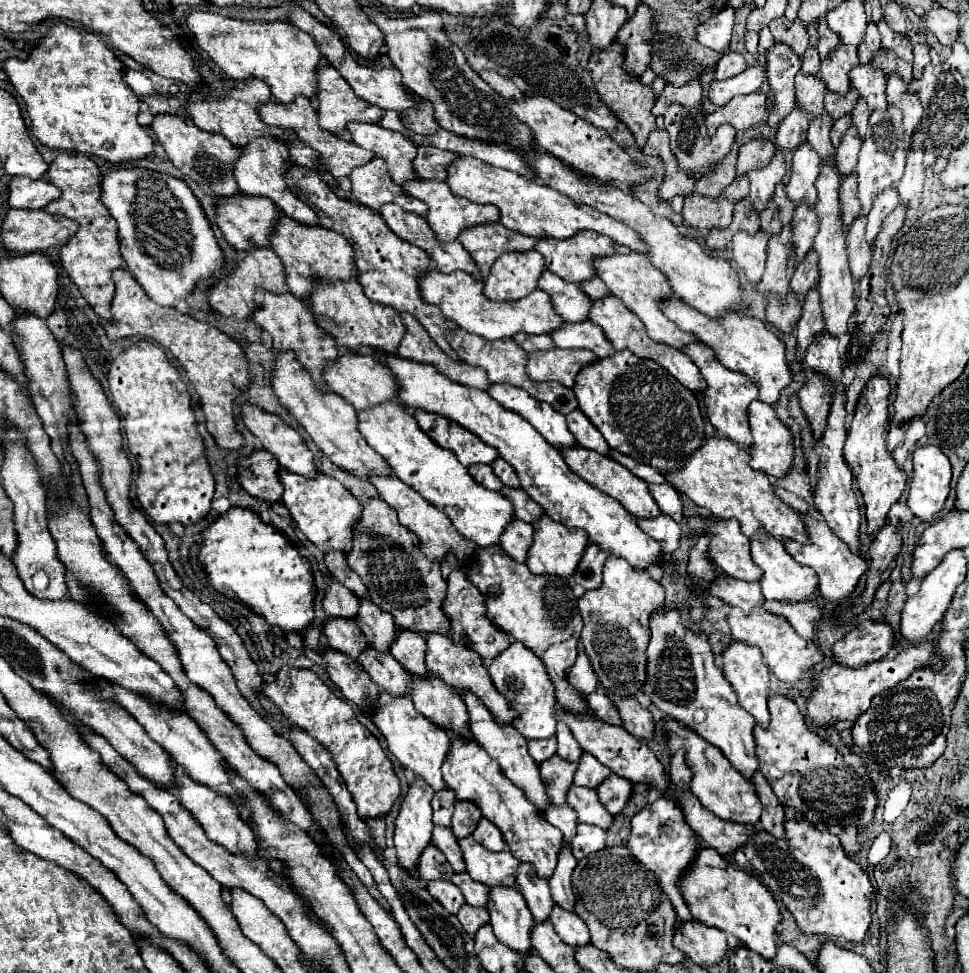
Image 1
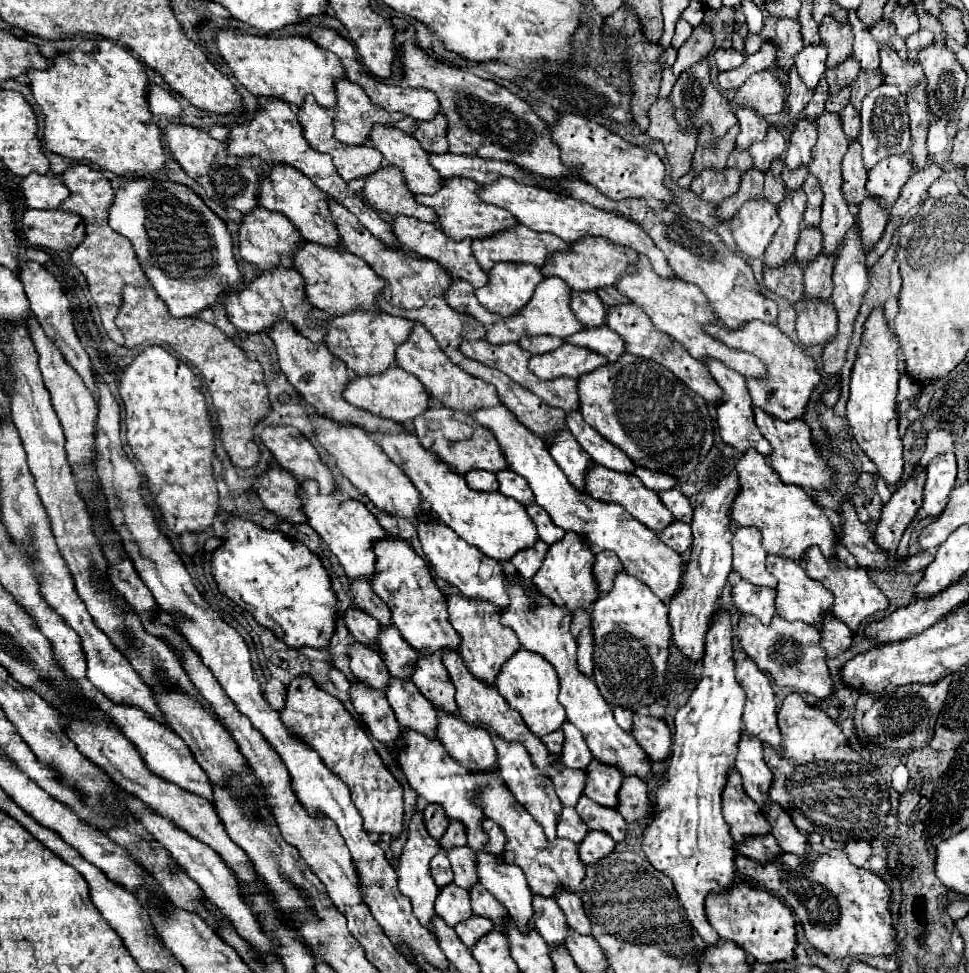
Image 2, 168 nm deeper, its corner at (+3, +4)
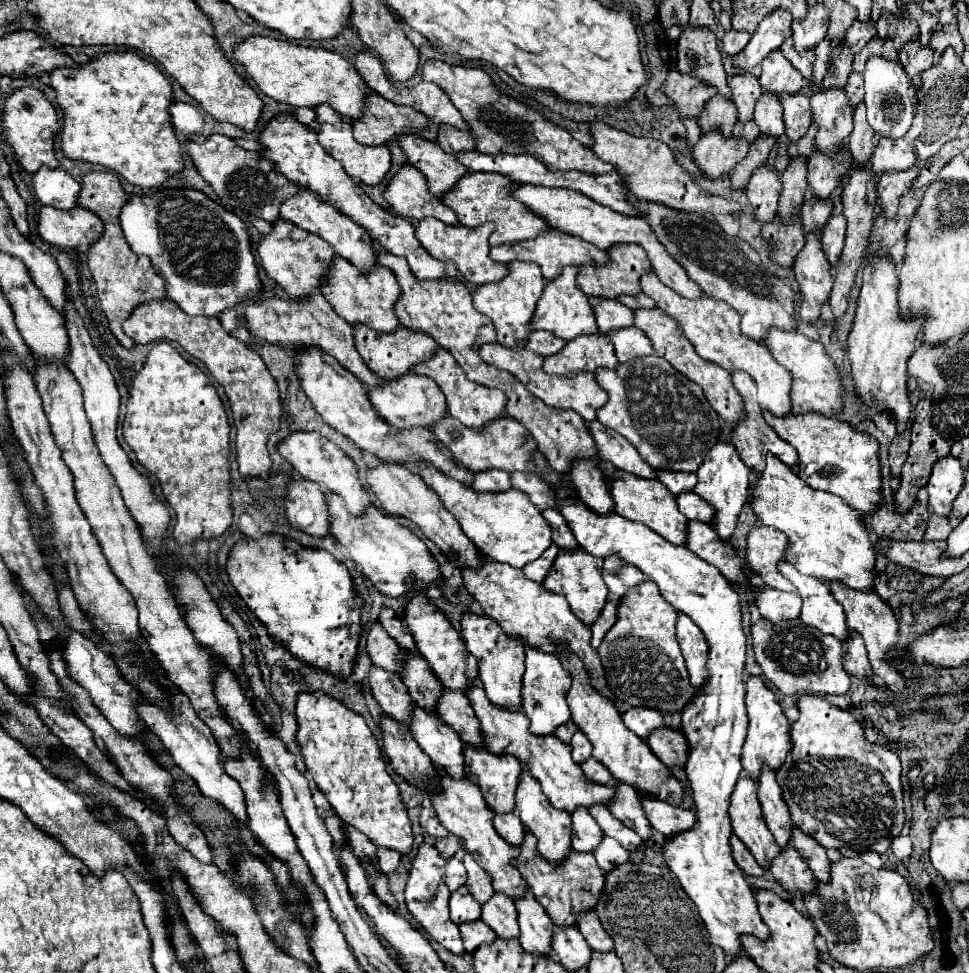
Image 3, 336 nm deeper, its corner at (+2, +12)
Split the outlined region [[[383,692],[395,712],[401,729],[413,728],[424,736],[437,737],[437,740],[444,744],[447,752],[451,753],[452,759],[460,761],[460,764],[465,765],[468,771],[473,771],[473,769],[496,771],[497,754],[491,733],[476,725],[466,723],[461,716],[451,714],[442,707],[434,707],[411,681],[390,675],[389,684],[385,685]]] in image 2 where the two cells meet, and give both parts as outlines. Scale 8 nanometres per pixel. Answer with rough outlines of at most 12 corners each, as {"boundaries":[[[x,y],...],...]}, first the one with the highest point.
{"boundaries":[[[411,681],[383,692],[401,729],[437,737],[435,707]],[[435,707],[437,740],[468,771],[496,771],[491,733]]]}

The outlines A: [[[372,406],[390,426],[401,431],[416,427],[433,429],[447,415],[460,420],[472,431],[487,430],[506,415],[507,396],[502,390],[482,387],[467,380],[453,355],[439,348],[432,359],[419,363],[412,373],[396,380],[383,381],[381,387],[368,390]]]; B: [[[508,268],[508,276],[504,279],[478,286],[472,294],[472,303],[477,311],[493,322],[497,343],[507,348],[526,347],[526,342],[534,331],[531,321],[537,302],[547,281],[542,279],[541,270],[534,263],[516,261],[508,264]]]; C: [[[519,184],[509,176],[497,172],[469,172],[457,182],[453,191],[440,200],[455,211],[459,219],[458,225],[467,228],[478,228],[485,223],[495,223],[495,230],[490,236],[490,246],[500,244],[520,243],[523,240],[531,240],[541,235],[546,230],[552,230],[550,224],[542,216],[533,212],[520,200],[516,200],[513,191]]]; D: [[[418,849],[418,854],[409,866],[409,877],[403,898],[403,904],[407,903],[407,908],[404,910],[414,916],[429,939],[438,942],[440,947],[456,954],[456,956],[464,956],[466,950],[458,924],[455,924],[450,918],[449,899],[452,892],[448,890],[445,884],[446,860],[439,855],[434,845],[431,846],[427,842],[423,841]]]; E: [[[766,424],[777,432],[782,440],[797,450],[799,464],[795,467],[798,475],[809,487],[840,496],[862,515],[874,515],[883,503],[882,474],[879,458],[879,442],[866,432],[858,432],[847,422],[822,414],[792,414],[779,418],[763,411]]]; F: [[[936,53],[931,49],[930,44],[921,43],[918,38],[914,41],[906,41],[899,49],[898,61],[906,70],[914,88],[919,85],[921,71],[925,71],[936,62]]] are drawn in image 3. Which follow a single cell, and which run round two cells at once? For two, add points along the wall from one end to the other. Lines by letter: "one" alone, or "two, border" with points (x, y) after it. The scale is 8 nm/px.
A: two, border (412, 372), (426, 375), (436, 384), (444, 395), (448, 414)
B: one
C: one
D: one
E: one
F: one

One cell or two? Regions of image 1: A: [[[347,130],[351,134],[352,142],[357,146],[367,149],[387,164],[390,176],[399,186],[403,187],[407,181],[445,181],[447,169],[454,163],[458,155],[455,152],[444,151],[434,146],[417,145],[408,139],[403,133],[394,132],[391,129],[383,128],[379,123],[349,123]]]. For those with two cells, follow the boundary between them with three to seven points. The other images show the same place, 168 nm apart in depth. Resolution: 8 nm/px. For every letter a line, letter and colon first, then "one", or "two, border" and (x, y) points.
A: two, border (418, 145), (412, 162), (414, 172), (418, 178)

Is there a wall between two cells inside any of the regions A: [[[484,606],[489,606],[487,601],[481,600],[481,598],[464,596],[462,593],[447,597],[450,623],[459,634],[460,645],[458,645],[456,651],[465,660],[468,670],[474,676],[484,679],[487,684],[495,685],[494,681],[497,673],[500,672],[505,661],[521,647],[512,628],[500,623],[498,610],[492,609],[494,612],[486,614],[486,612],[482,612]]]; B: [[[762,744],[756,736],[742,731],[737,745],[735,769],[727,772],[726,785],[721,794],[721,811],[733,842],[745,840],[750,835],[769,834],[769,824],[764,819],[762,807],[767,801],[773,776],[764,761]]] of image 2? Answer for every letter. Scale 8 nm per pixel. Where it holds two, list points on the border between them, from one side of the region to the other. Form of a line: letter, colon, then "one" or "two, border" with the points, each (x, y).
A: one
B: two, border (734, 769), (739, 773), (743, 789), (761, 808)

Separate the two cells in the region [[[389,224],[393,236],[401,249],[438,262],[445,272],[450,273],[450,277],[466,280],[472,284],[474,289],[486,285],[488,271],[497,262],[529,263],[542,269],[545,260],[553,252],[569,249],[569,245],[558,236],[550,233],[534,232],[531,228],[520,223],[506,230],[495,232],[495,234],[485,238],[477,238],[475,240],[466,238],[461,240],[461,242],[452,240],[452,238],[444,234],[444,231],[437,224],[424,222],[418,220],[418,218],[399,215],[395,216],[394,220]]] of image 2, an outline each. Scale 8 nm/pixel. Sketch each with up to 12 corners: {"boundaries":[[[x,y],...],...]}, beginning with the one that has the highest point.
{"boundaries":[[[406,215],[389,223],[401,249],[434,260],[474,289],[486,285],[471,250],[437,224]],[[523,224],[477,238],[471,250],[484,272],[497,262],[543,268],[569,249]]]}

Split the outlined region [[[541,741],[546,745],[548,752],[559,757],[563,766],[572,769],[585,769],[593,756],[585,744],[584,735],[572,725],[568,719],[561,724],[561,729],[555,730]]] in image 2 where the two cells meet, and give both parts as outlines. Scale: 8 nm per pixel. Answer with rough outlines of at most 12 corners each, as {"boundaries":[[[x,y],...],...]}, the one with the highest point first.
{"boundaries":[[[568,719],[559,759],[563,766],[585,769],[593,756],[584,735]],[[555,730],[541,739],[548,752],[561,754],[564,733]]]}

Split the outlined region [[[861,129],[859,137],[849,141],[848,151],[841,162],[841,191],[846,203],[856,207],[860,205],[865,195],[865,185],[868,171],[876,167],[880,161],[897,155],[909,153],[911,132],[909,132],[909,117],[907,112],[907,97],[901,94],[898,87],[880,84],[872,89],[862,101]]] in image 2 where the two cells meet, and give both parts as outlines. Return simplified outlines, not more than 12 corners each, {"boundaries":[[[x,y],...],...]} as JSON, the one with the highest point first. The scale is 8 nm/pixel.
{"boundaries":[[[882,83],[862,101],[858,139],[871,171],[909,153],[907,97]],[[859,139],[849,141],[841,162],[841,191],[856,207],[865,195],[868,171]]]}

